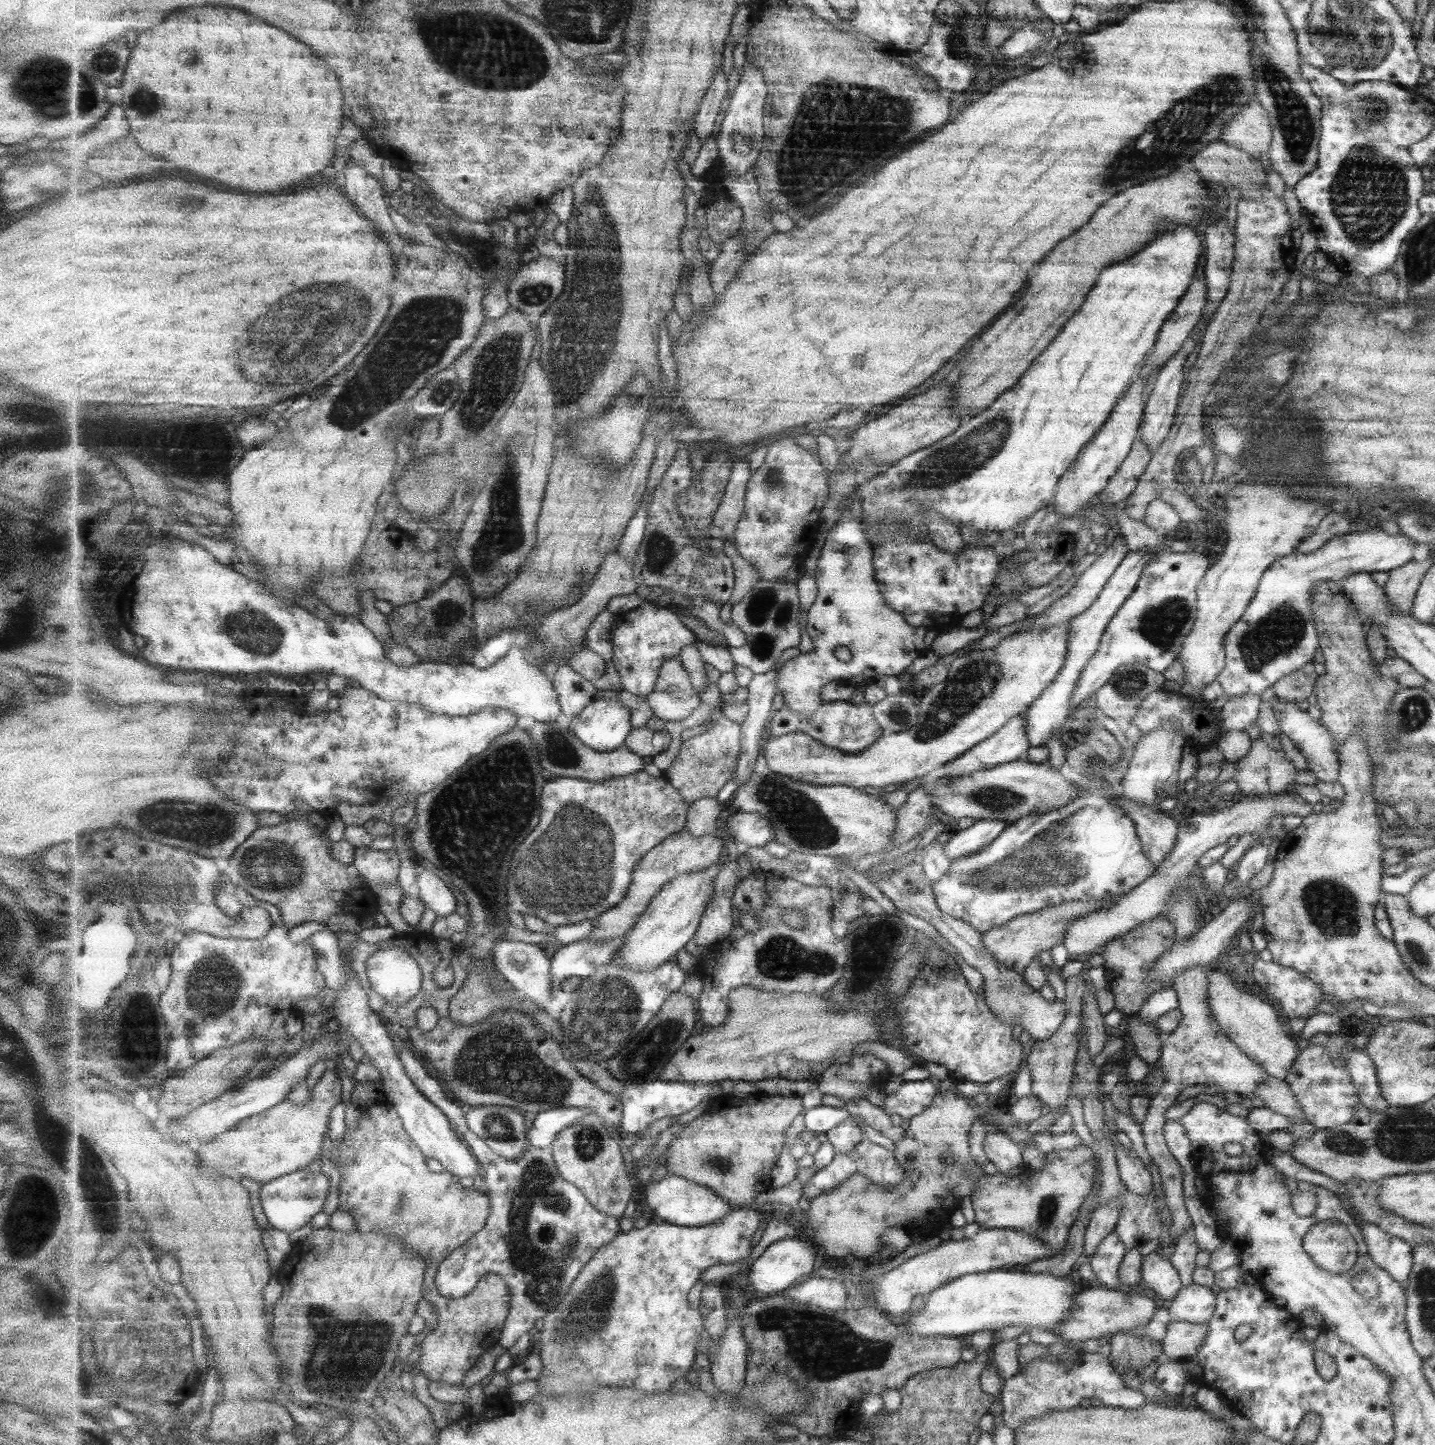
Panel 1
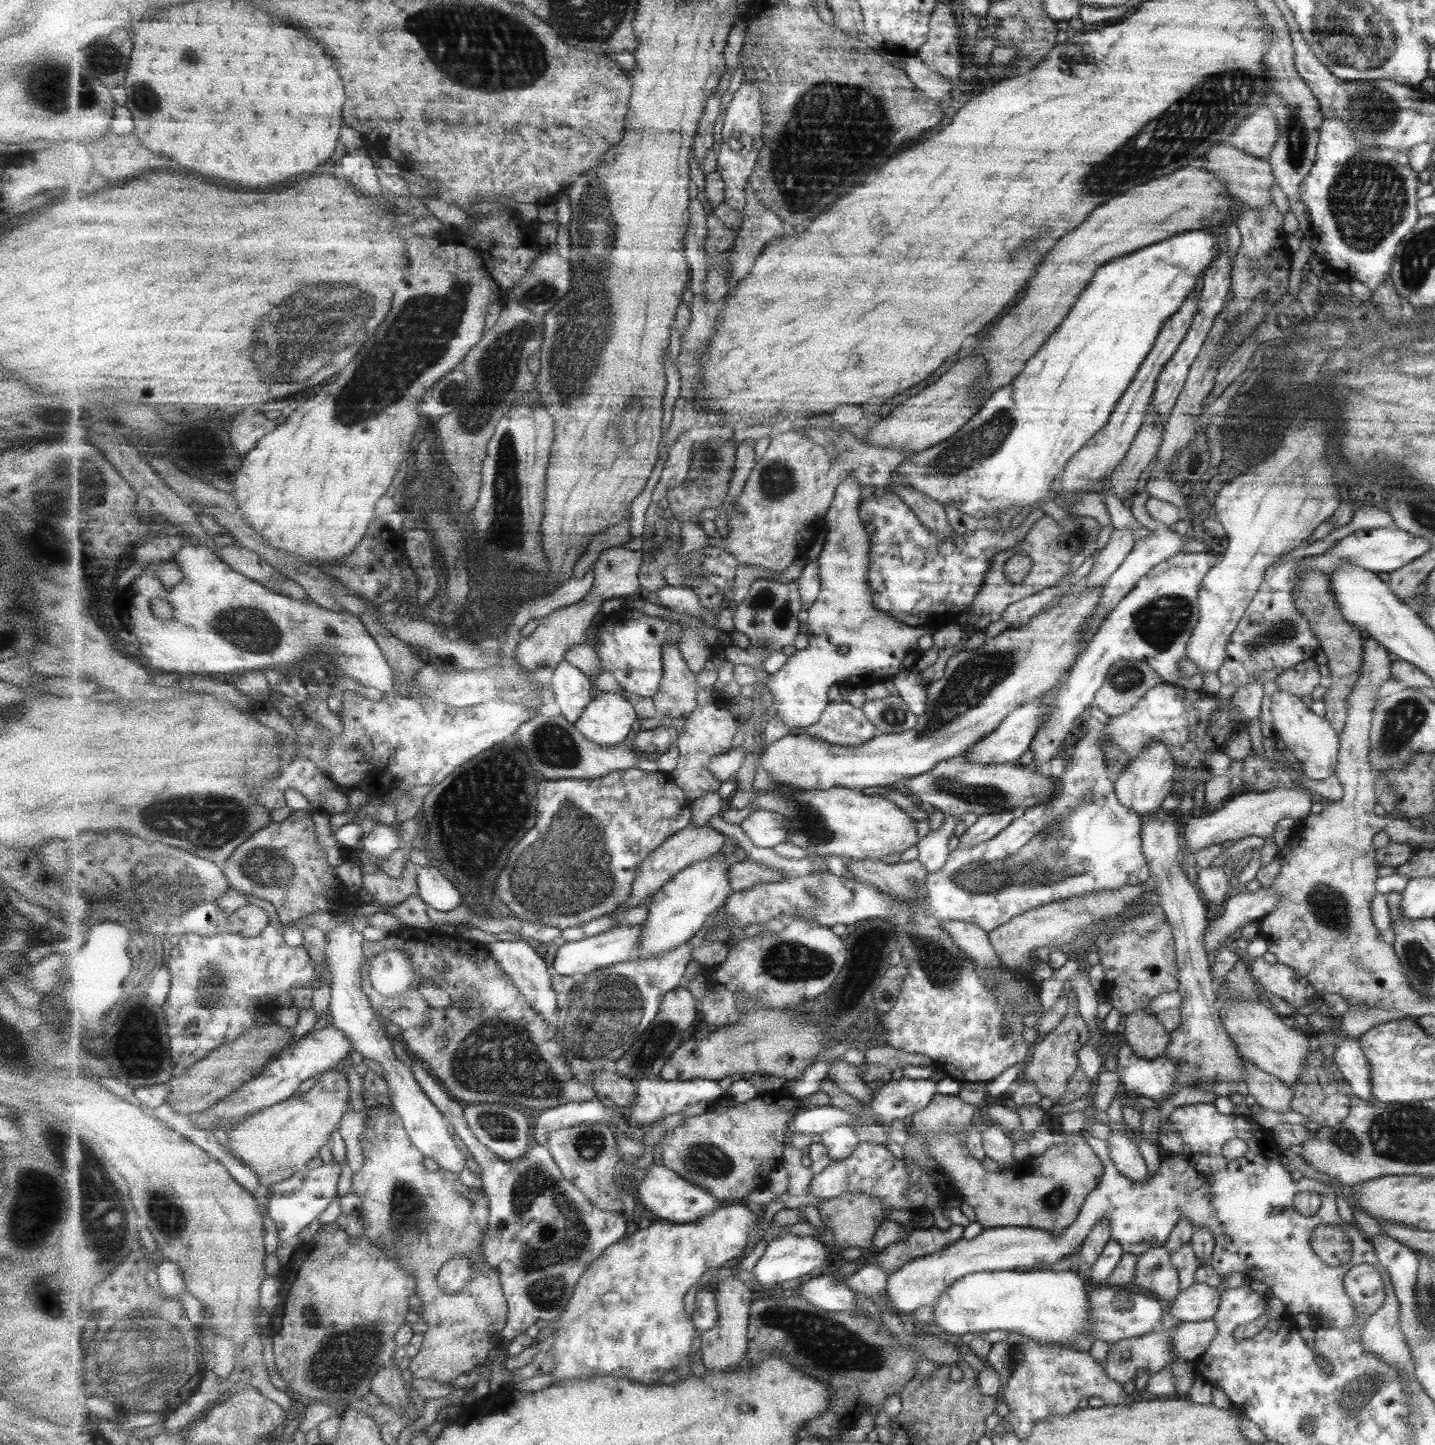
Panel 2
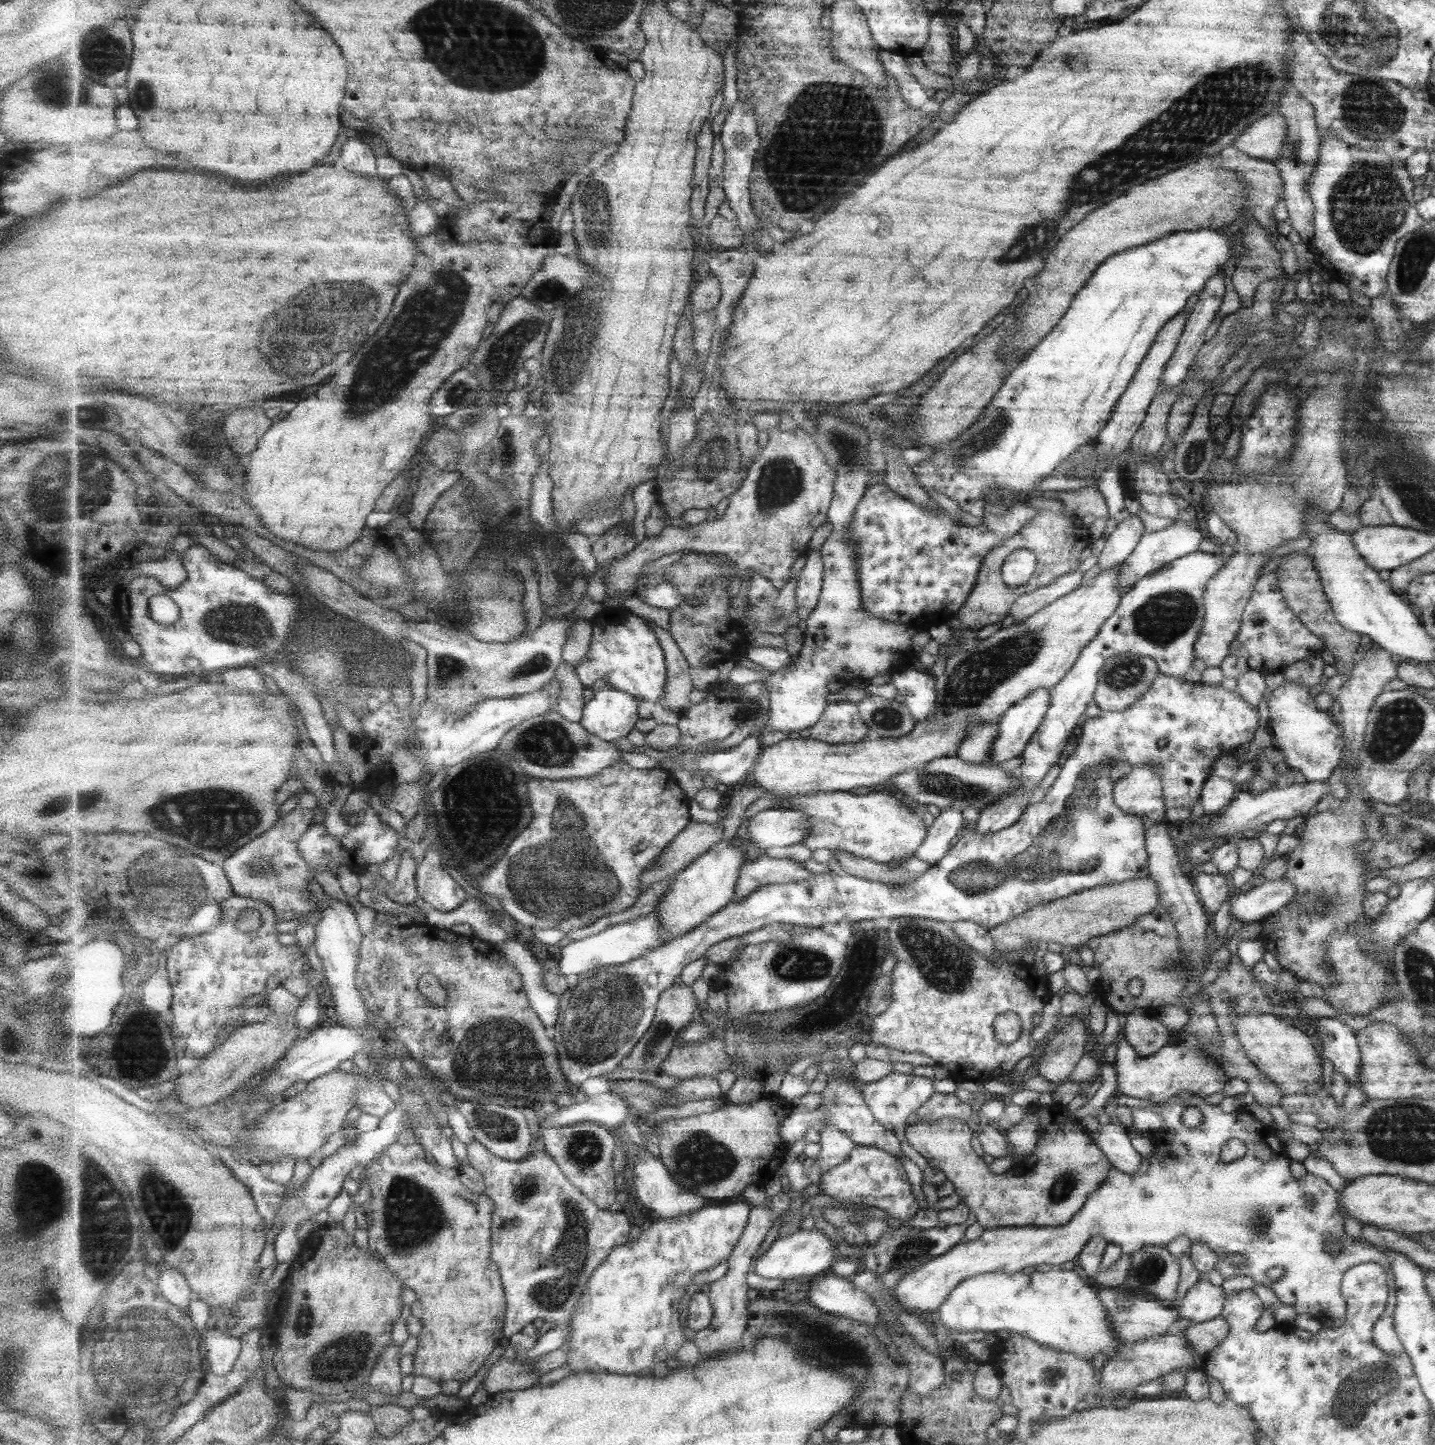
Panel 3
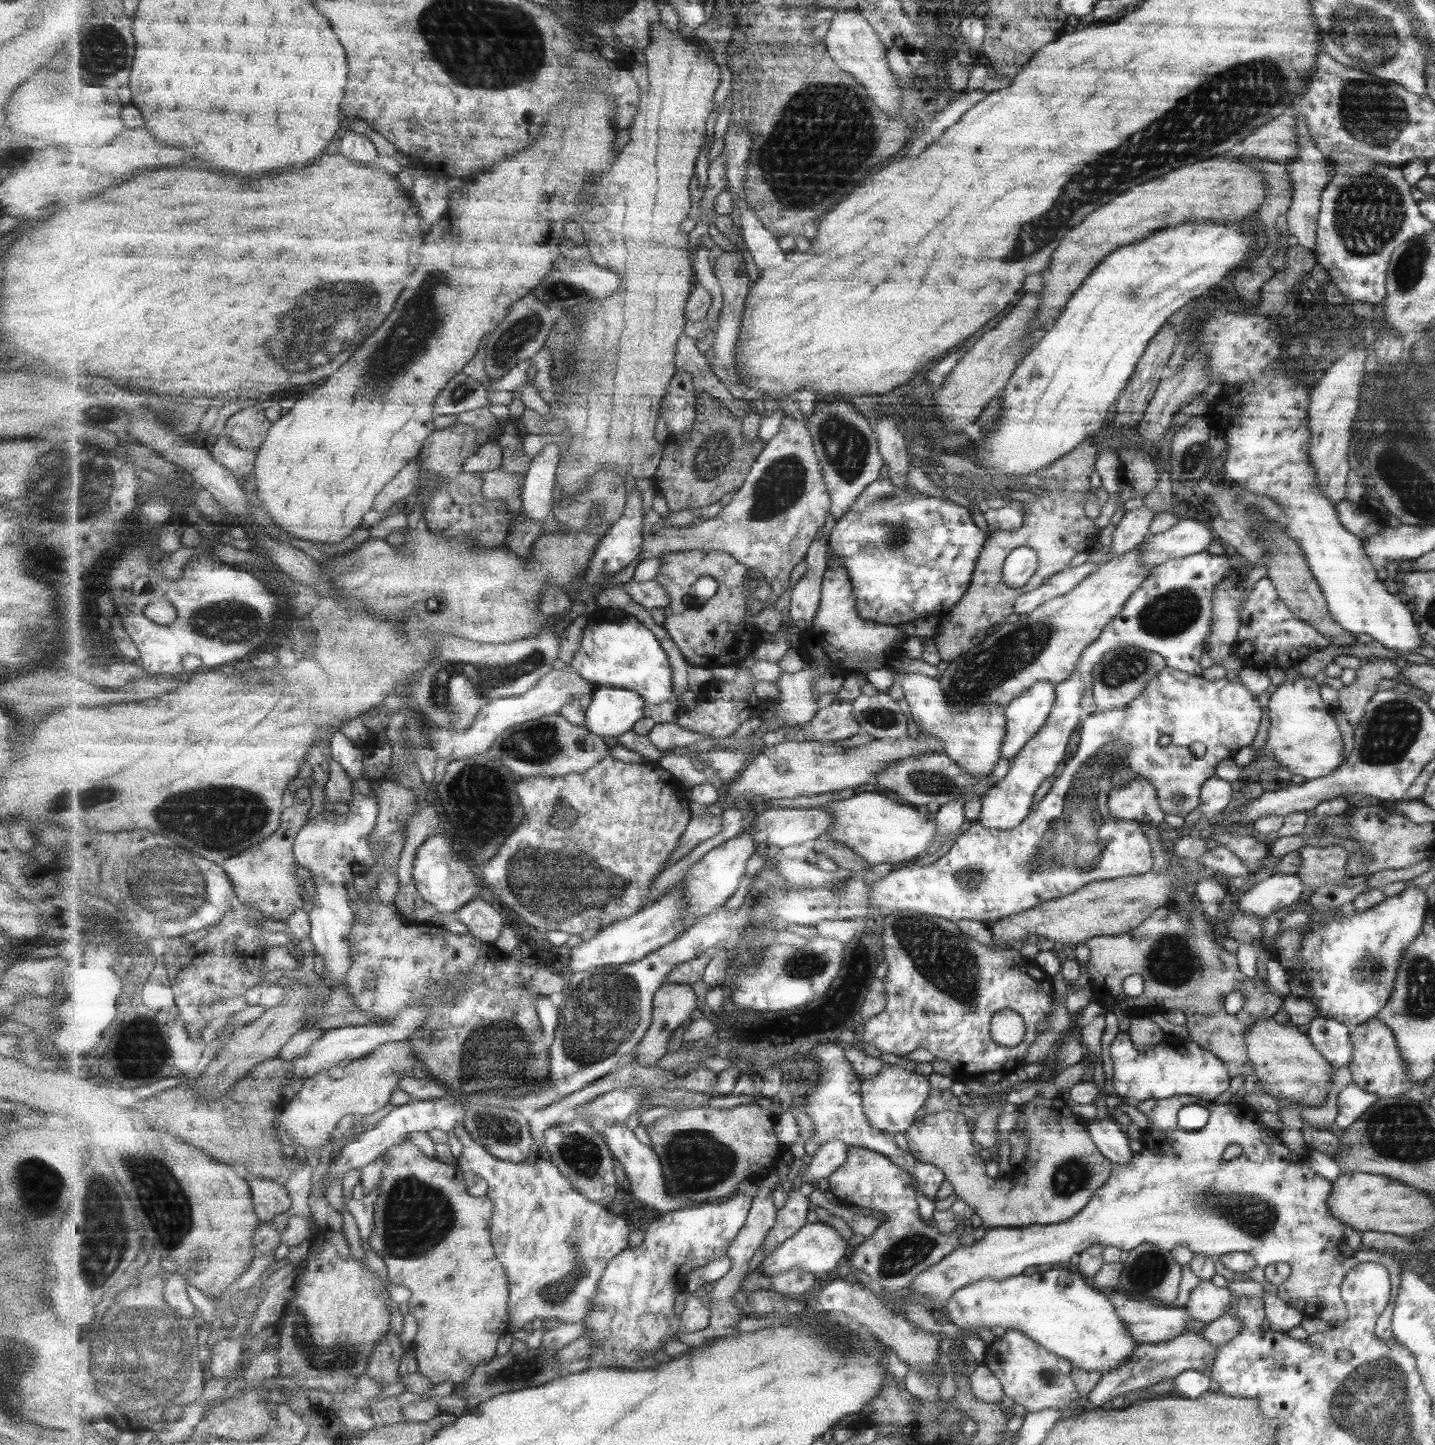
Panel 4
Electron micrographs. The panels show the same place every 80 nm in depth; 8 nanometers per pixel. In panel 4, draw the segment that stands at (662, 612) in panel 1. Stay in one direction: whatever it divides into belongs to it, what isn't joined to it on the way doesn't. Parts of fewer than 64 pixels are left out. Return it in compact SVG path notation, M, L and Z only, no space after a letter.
M598 607L585 625L581 642L569 664L584 679L603 687L634 690L651 705L673 700L673 669L667 651L655 633L638 618L621 609Z

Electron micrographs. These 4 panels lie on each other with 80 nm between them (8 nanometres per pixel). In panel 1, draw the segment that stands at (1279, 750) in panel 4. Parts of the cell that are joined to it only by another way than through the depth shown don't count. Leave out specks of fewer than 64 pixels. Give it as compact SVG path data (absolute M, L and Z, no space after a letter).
M1285 702L1279 714L1279 725L1291 743L1307 761L1309 772L1320 782L1337 782L1338 758L1331 734L1319 720L1313 720L1297 704Z

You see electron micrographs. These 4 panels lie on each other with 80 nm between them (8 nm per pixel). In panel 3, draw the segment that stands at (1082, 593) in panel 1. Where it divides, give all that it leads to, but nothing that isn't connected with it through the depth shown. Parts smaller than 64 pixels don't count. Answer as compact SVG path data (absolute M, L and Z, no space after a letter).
M1128 514L1116 524L1113 531L1104 539L1104 546L1097 557L1096 565L1101 571L1119 566L1129 556L1144 533L1143 525L1136 514Z

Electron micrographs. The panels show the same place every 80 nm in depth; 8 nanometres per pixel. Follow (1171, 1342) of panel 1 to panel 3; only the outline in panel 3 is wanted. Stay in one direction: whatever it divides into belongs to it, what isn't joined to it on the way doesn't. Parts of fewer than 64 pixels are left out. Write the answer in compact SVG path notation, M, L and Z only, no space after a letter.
M1215 1318L1203 1323L1193 1323L1180 1334L1185 1338L1184 1342L1194 1351L1204 1354L1223 1341L1227 1335L1227 1326L1223 1318Z

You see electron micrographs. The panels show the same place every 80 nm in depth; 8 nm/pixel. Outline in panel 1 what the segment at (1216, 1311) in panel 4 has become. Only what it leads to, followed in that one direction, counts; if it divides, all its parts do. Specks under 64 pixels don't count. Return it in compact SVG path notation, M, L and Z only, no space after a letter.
M1191 1283L1182 1286L1170 1301L1166 1309L1169 1322L1206 1324L1214 1311L1215 1295L1206 1286Z

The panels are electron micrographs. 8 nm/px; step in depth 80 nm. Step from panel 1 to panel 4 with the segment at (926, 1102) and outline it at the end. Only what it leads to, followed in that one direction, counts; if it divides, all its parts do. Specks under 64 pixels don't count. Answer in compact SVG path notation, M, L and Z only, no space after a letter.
M883 1065L877 1076L862 1080L863 1108L867 1118L877 1130L897 1136L906 1132L919 1119L917 1112L924 1108L930 1097L932 1086L930 1078L916 1070L905 1070L898 1065Z

